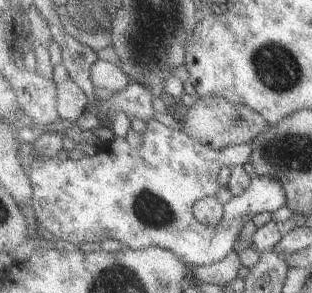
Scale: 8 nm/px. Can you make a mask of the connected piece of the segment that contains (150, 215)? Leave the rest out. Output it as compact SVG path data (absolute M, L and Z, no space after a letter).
M153 118L146 123L142 145L139 147L129 145L125 138L114 136L100 148L97 155L78 159L63 155L48 160L44 160L41 156L37 158L37 153L33 153L33 143L30 142L25 142L18 154L34 189L31 206L36 219L55 238L76 245L83 245L87 241L116 239L122 247L136 250L159 246L173 251L189 265L204 266L222 260L233 251L233 245L243 225L253 219L253 215L269 211L269 215L272 216L274 211L287 203L285 188L282 188L281 182L276 177L255 175L245 192L240 196L234 196L229 203L226 203L224 208L226 216L220 224L205 226L194 216L194 205L197 201L207 196L214 196L219 187L222 187L219 184L221 167L223 165L232 167L237 163L246 164L251 161L253 152L253 141L238 148L214 150L212 146L203 145L187 132L167 127Z

